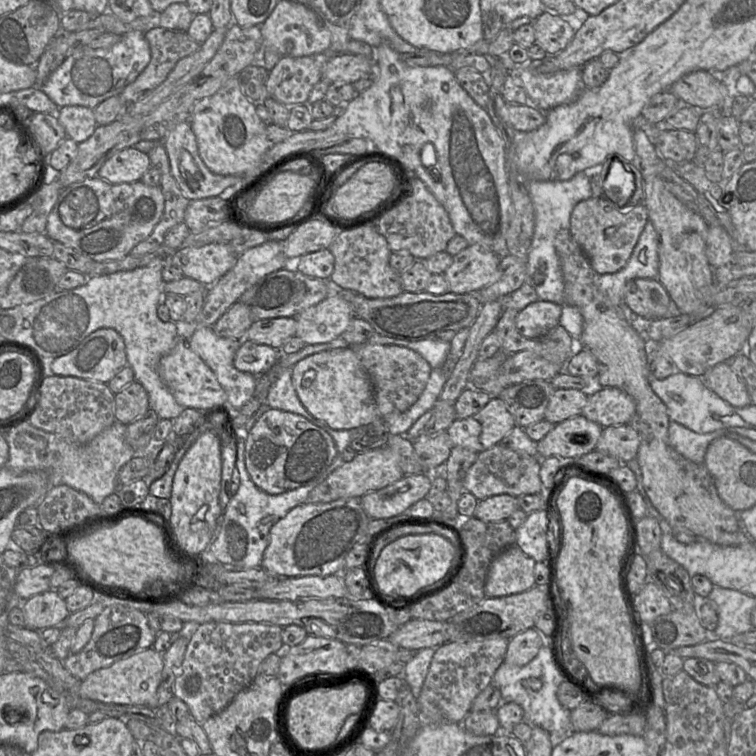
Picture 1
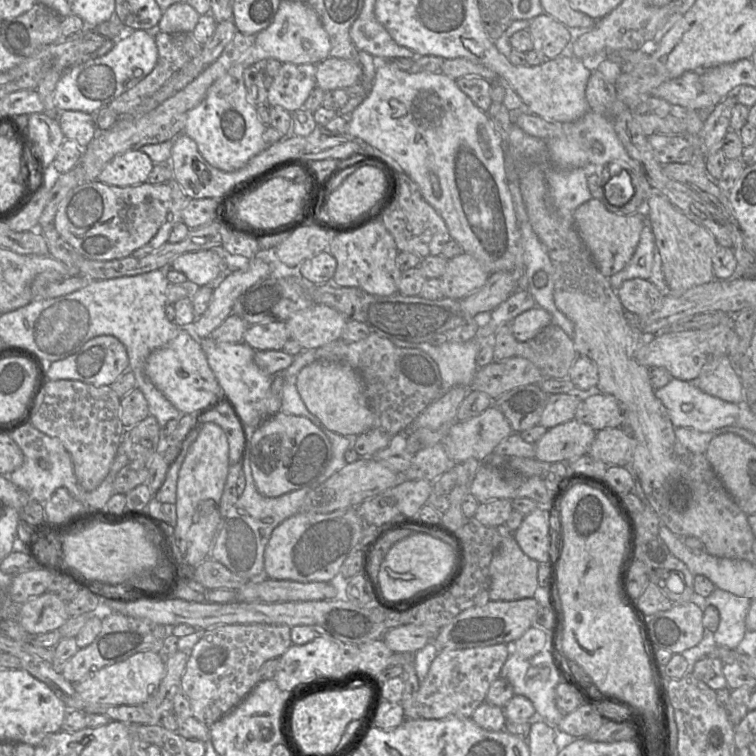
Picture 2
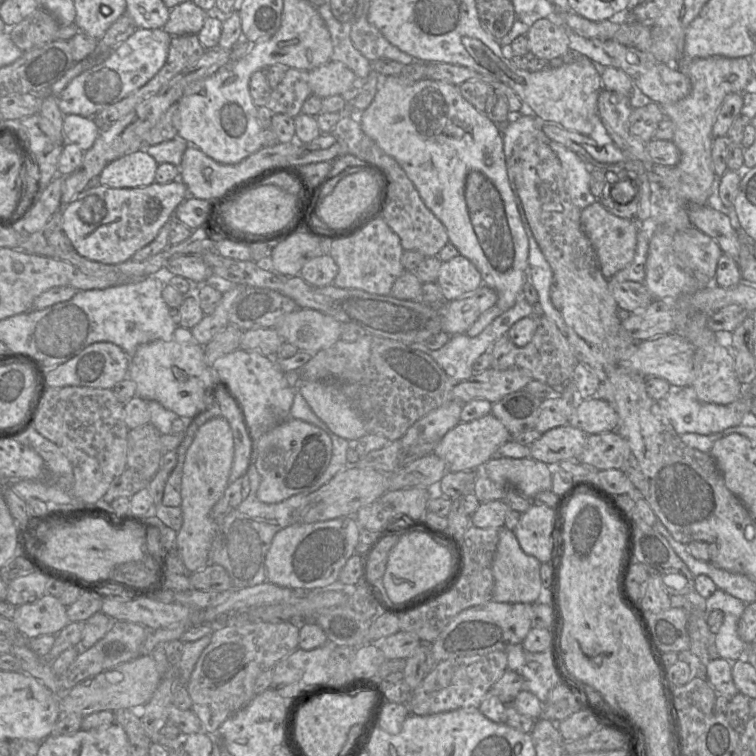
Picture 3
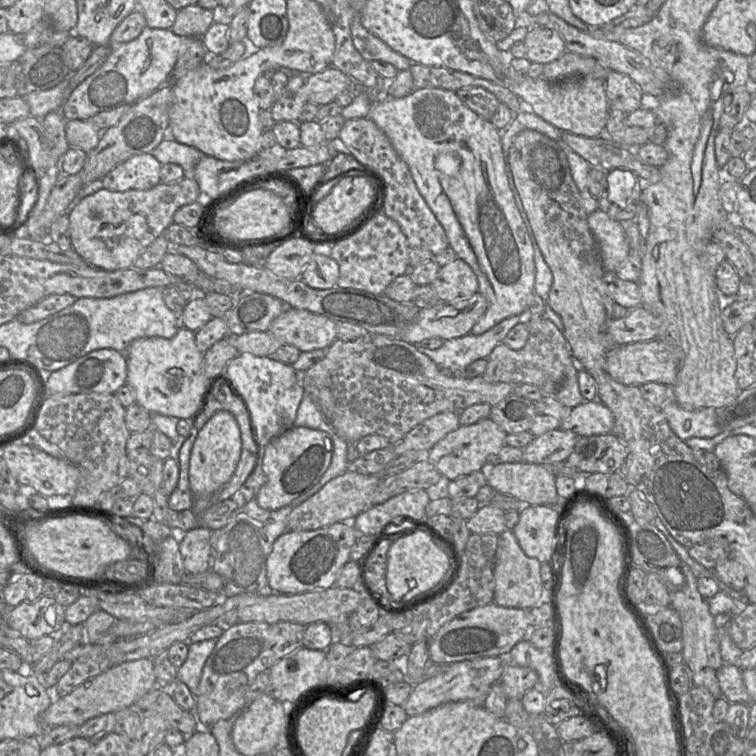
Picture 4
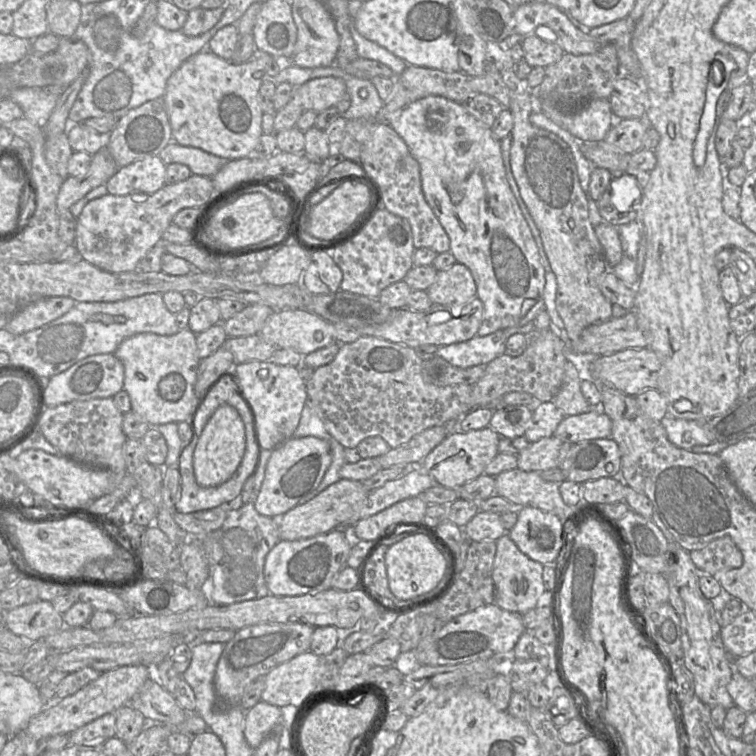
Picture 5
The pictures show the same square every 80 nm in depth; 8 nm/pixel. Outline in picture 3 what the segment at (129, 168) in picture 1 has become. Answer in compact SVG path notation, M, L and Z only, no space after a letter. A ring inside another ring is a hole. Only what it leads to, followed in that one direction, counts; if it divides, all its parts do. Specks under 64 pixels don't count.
M145 150L126 154L108 164L98 177L101 185L110 188L137 188L148 186L155 182L158 167L156 160Z

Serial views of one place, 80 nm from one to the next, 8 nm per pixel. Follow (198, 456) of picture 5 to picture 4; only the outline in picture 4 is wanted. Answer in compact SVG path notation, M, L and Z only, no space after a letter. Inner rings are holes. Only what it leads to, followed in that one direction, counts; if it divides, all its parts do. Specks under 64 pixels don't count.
M227 410L217 411L199 430L189 460L189 485L195 513L211 506L211 497L231 479L240 459L241 448L240 427L234 415Z

